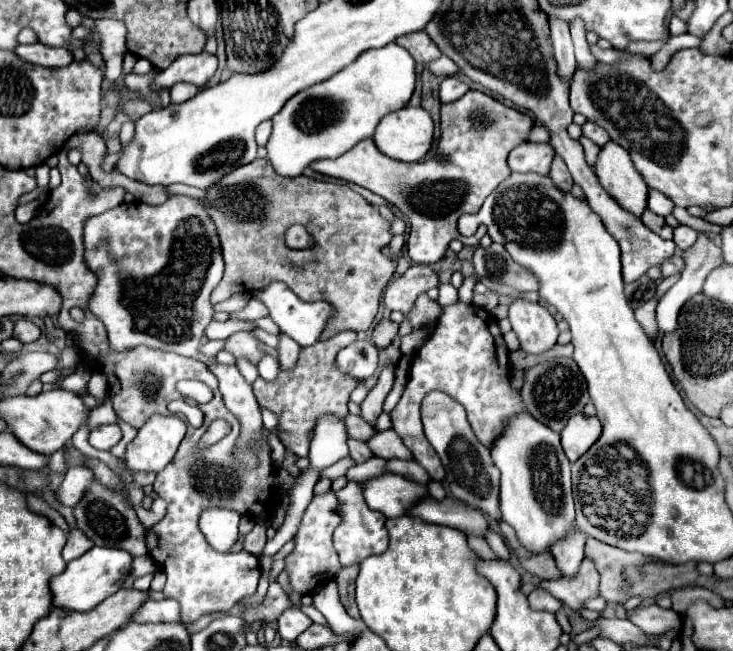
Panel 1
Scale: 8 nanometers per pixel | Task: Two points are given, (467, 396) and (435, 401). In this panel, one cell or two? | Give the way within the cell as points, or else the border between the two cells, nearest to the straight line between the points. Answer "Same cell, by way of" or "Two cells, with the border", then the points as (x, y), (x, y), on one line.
Two cells, with the border (423, 426), (421, 421), (422, 400), (433, 391), (444, 392), (444, 394), (448, 394), (448, 396), (462, 404), (470, 424)

